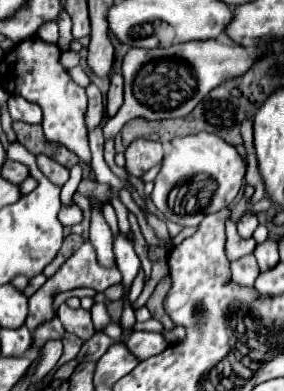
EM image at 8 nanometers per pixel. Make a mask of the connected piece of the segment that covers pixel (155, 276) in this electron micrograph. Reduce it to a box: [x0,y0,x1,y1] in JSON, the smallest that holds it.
[132,259,168,309]

